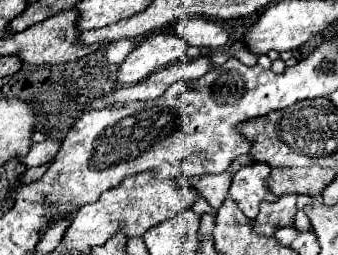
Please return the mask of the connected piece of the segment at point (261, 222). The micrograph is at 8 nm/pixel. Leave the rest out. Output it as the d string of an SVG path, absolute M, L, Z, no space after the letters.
M281 196L273 204L261 204L259 216L253 222L253 230L259 236L273 236L273 232L281 226L293 226L295 220L295 198L297 196Z

